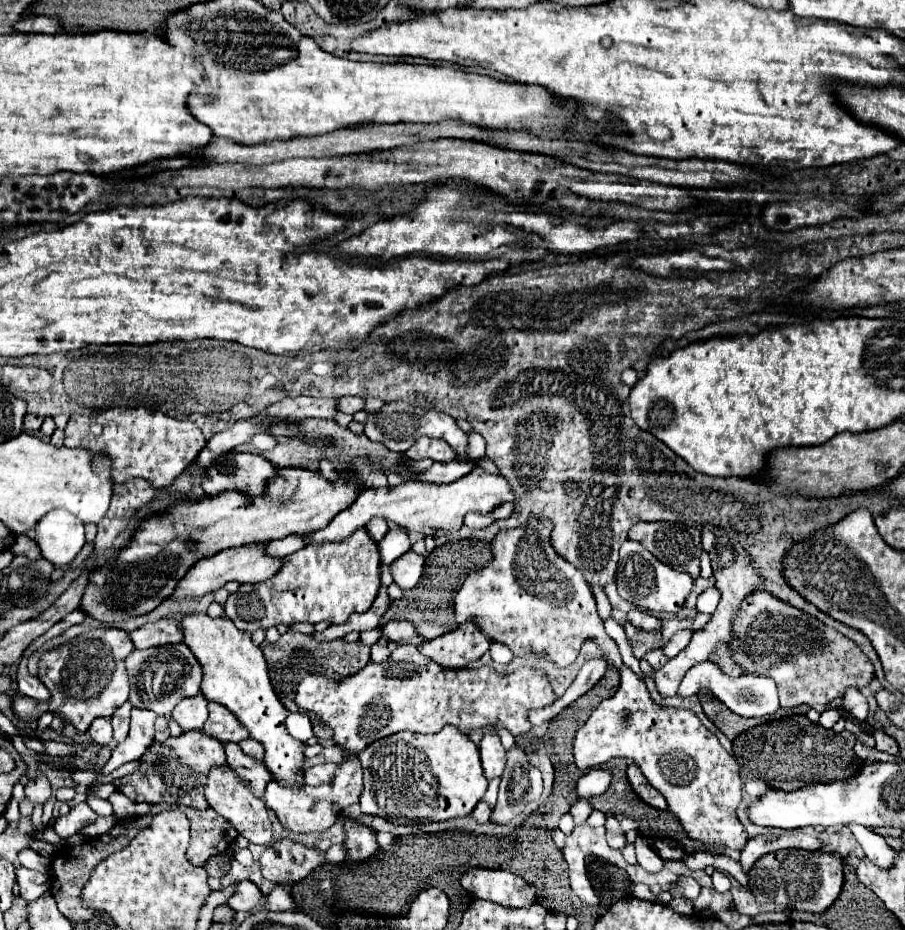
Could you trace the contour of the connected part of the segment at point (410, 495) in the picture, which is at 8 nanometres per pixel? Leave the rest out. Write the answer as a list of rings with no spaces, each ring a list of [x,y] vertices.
[[[475,467],[469,475],[449,483],[449,485],[425,485],[421,481],[407,481],[397,487],[385,487],[385,489],[363,489],[357,499],[351,503],[351,507],[343,509],[333,517],[333,521],[315,533],[303,535],[305,543],[325,543],[325,541],[345,541],[351,537],[357,529],[365,527],[371,519],[381,517],[385,521],[393,521],[397,527],[407,531],[417,531],[423,535],[437,537],[439,533],[449,535],[461,529],[463,517],[471,511],[487,515],[497,505],[505,501],[513,501],[513,493],[509,489],[509,483],[501,475],[493,475],[483,471],[481,467]]]

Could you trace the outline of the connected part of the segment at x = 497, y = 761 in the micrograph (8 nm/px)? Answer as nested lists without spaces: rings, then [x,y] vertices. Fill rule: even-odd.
[[[487,733],[479,743],[479,751],[481,751],[481,763],[483,763],[487,781],[499,779],[505,771],[505,749],[499,737],[493,733]]]

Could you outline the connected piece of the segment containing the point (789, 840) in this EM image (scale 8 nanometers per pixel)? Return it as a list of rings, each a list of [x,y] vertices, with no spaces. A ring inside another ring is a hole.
[[[787,833],[787,835],[757,835],[753,839],[749,839],[749,843],[745,845],[745,849],[741,851],[741,867],[745,867],[745,873],[749,873],[749,869],[755,865],[757,859],[761,859],[763,855],[777,851],[777,849],[821,849],[821,841],[813,835],[805,835],[805,833]]]

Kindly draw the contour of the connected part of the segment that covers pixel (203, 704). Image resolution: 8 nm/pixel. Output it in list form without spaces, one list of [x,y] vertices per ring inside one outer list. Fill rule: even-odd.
[[[189,697],[185,701],[179,701],[179,705],[173,709],[171,717],[179,723],[183,731],[201,731],[203,723],[207,721],[207,699],[201,697]]]

